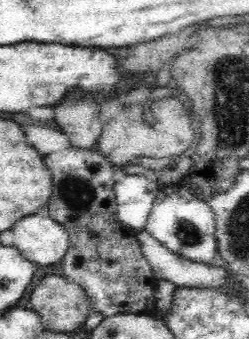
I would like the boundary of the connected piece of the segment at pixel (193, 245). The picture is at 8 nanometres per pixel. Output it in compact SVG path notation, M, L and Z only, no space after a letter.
M179 184L161 185L148 214L145 230L182 258L207 265L219 265L216 261L216 237L214 213L205 200L199 201L187 187Z

